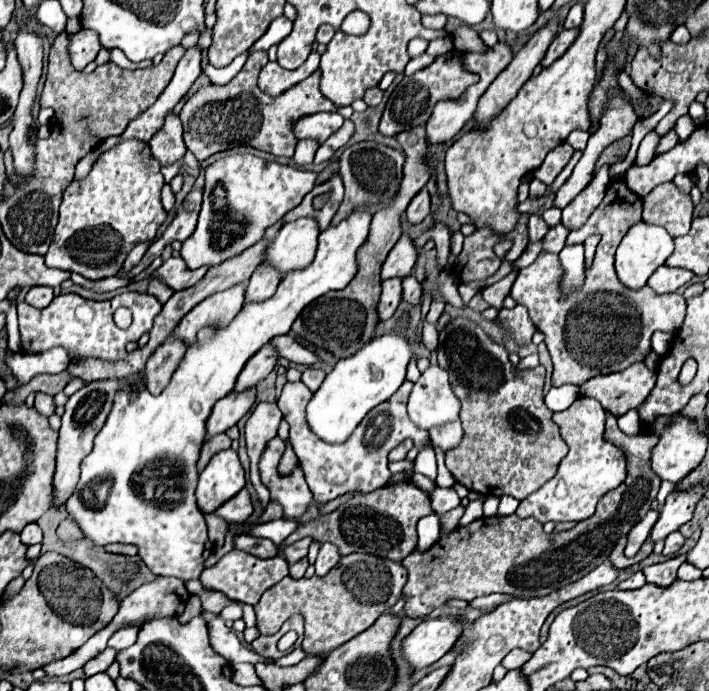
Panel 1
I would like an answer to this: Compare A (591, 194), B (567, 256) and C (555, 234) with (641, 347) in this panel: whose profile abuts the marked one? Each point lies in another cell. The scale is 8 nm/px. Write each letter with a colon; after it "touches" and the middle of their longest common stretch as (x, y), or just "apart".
A: touches (601, 201)
B: touches (563, 275)
C: touches (551, 252)

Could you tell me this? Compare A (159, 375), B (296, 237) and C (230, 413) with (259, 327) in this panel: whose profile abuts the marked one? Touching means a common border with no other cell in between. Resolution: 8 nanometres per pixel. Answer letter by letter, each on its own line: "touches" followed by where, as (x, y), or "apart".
A: touches (170, 376)
B: touches (310, 262)
C: touches (211, 411)

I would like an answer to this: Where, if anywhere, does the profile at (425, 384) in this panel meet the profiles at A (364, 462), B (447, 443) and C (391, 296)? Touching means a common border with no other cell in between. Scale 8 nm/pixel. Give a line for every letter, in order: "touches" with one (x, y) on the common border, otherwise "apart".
A: touches (407, 408)
B: touches (443, 423)
C: apart

